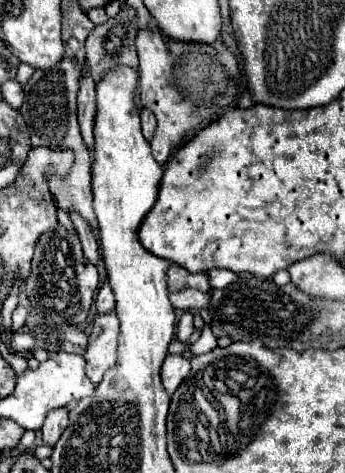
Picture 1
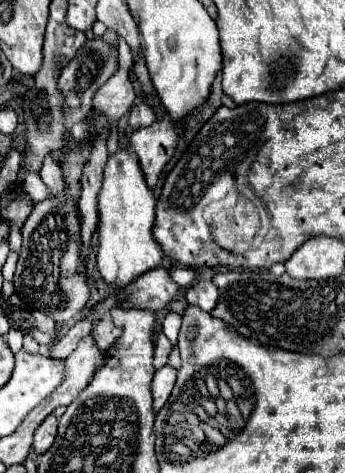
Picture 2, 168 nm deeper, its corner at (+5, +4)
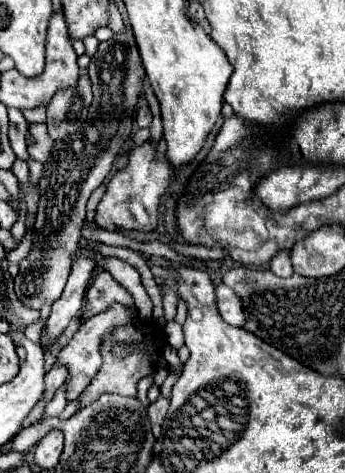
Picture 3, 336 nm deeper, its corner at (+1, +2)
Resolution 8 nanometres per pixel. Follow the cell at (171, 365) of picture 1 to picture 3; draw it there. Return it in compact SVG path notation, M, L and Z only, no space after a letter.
M159 396L159 400L153 402L153 404L147 408L155 436L161 434L161 422L163 422L163 418L165 418L165 414L167 414L167 408L169 408L169 400L165 400L163 396Z

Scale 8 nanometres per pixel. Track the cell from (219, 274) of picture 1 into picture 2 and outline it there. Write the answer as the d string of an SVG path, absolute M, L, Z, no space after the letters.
M173 268L173 270L171 270L171 276L173 276L173 280L175 280L179 286L183 286L183 288L191 286L191 284L197 280L197 272L191 270L191 268Z

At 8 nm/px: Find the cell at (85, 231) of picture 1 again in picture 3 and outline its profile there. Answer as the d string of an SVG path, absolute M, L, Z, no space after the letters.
M31 124L29 132L31 132L31 138L33 138L33 142L29 146L29 156L45 164L49 160L51 148L53 148L53 140L47 134L47 126L45 124Z

